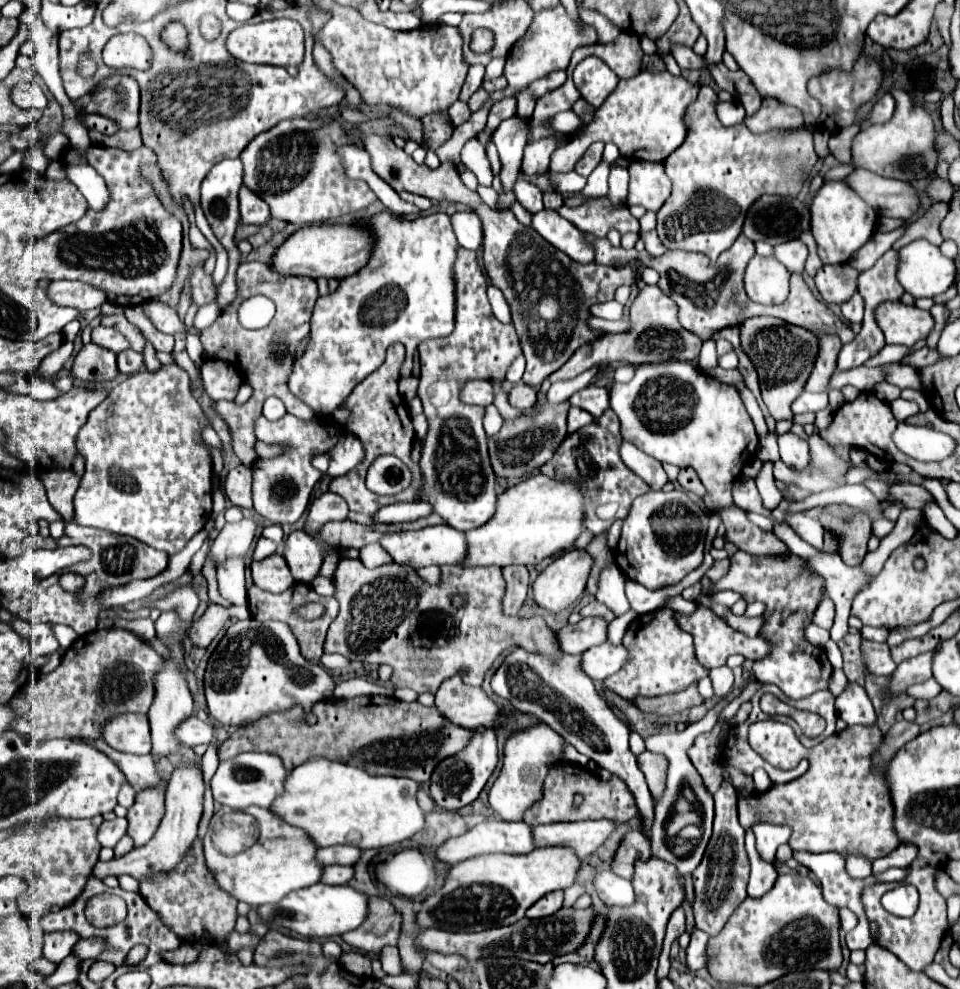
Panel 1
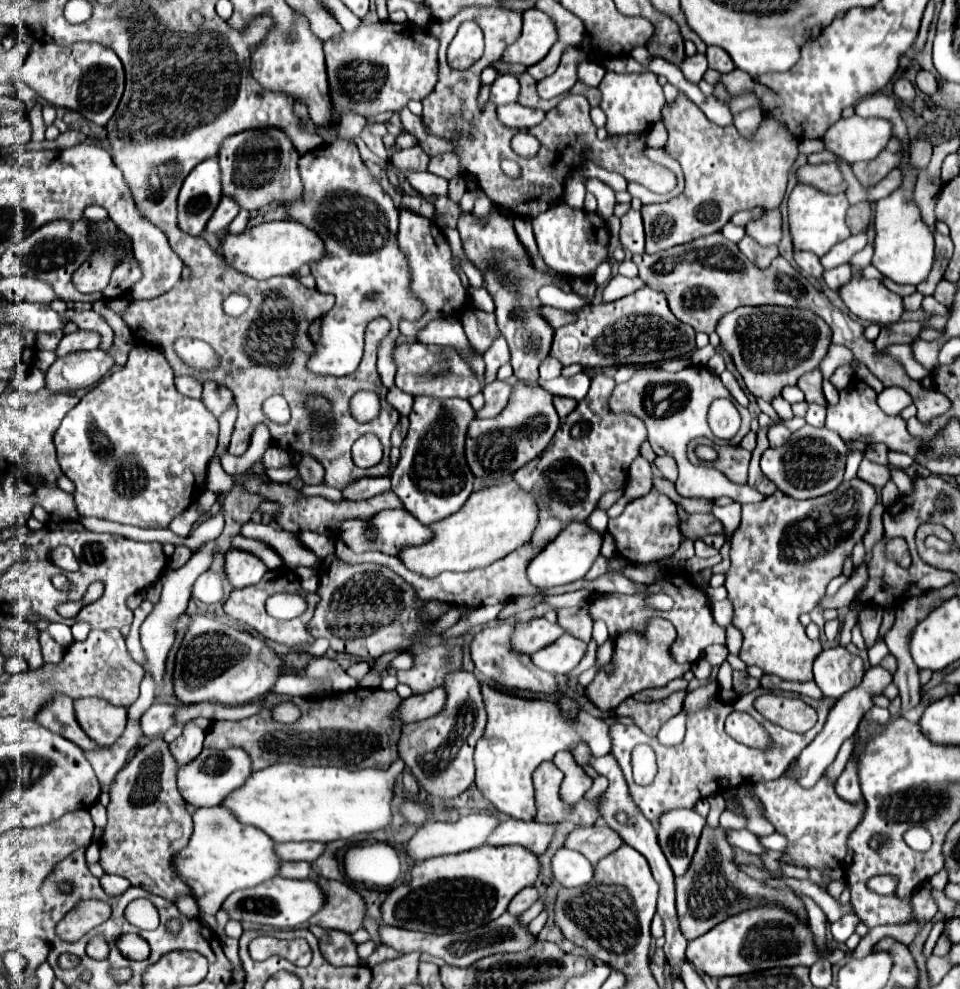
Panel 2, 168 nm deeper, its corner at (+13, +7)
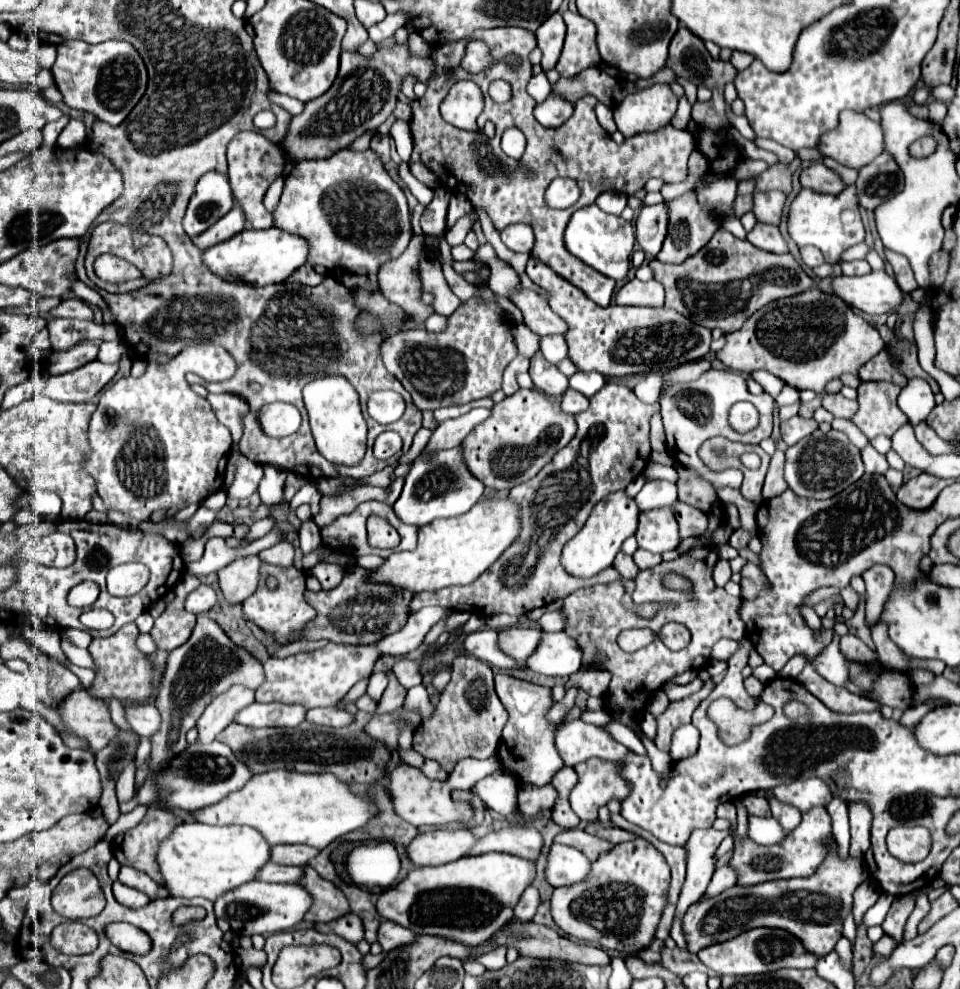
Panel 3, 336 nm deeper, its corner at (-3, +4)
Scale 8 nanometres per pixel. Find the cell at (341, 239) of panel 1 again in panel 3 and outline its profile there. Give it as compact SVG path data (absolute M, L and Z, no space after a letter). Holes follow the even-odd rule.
M246 228L240 234L234 234L230 240L224 240L202 252L204 264L212 274L224 280L240 280L248 284L280 284L284 282L298 266L308 262L308 242L300 236L288 234L280 228L252 230Z

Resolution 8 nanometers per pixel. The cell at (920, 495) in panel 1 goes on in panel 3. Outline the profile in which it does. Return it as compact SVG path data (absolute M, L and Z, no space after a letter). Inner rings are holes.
M866 446L860 454L862 454L862 462L864 462L868 474L884 474L888 470L886 456L876 452L872 446Z

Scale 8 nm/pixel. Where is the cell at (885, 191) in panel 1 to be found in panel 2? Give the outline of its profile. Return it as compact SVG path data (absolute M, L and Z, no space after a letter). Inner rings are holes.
M836 163L804 165L798 169L796 175L800 183L820 187L820 191L826 191L826 193L844 193L848 187Z

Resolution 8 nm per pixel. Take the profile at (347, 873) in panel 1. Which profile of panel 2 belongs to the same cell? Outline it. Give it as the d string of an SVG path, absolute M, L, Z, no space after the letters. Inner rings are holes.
M296 861L296 863L282 863L280 877L288 879L308 879L312 875L312 863Z

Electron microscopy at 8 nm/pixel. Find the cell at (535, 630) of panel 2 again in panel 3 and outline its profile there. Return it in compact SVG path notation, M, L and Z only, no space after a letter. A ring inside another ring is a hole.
M514 626L500 630L500 650L504 654L510 654L510 658L516 658L516 662L524 664L524 660L536 650L540 640L540 628L524 628Z

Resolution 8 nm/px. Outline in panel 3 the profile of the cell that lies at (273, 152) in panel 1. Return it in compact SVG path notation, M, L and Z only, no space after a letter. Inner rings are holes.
M240 132L228 144L228 168L230 168L228 178L230 178L232 196L236 204L242 208L244 218L256 230L272 226L272 216L266 212L262 198L268 186L274 182L274 178L284 172L284 166L286 166L286 154L278 146L278 142L268 142L264 136L256 132Z

